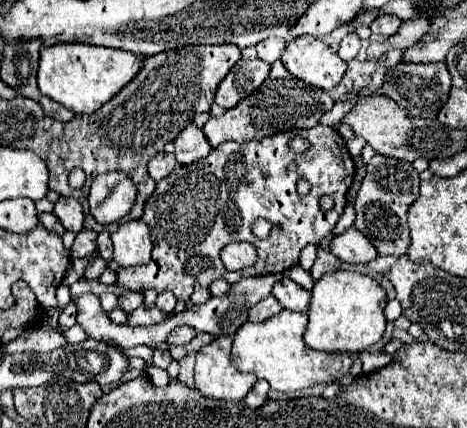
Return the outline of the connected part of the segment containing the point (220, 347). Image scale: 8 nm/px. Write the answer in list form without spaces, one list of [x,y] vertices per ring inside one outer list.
[[[224,335],[204,345],[196,357],[196,389],[218,401],[240,403],[248,391],[254,387],[256,377],[252,373],[240,373],[226,359],[226,349],[230,349],[232,337]]]

